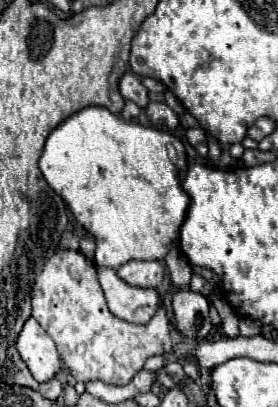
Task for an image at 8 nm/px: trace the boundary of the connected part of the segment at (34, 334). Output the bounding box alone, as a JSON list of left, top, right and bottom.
[16,318,60,382]

